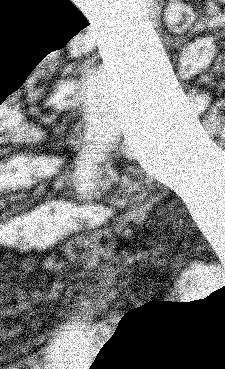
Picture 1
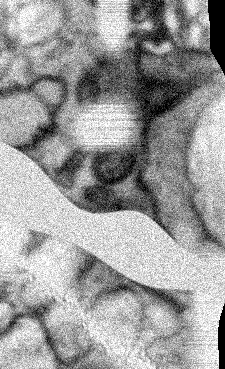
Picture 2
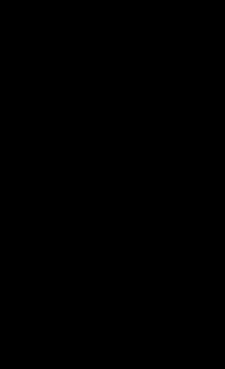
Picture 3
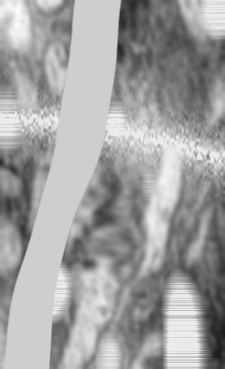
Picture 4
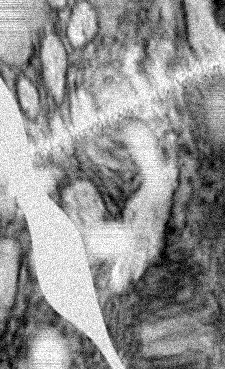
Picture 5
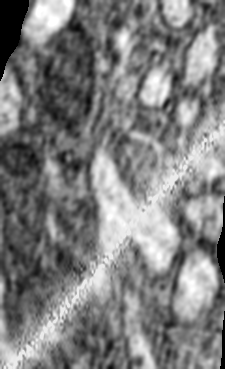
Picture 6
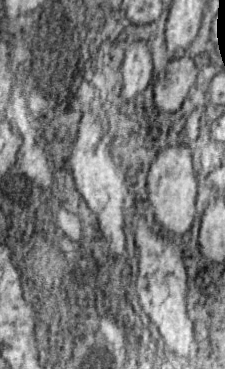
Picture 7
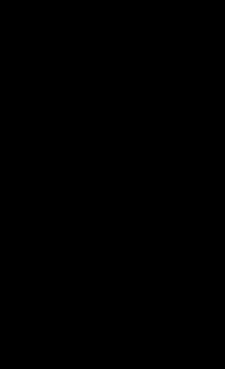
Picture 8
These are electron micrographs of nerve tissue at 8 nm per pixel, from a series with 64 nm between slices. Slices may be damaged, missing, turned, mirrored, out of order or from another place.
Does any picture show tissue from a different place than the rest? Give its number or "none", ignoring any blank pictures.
2

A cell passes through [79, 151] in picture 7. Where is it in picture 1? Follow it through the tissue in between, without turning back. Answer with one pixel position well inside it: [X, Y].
[38, 231]

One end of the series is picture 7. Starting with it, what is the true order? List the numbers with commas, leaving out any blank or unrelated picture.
7, 4, 6, 1, 5

